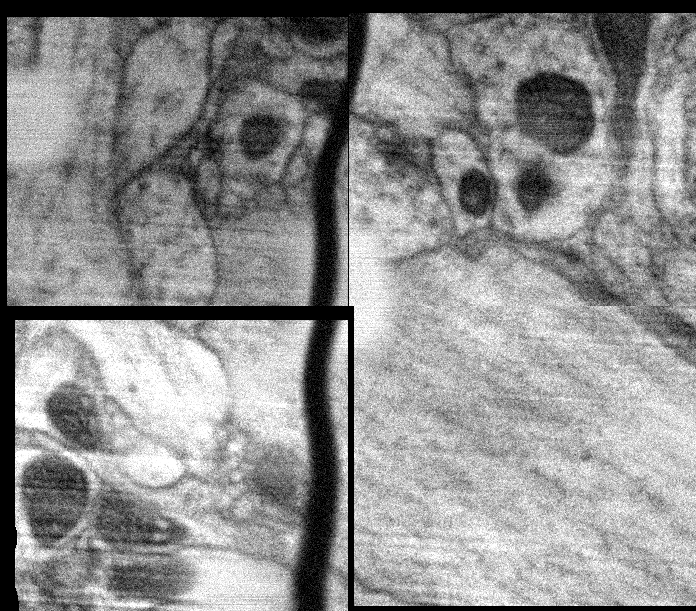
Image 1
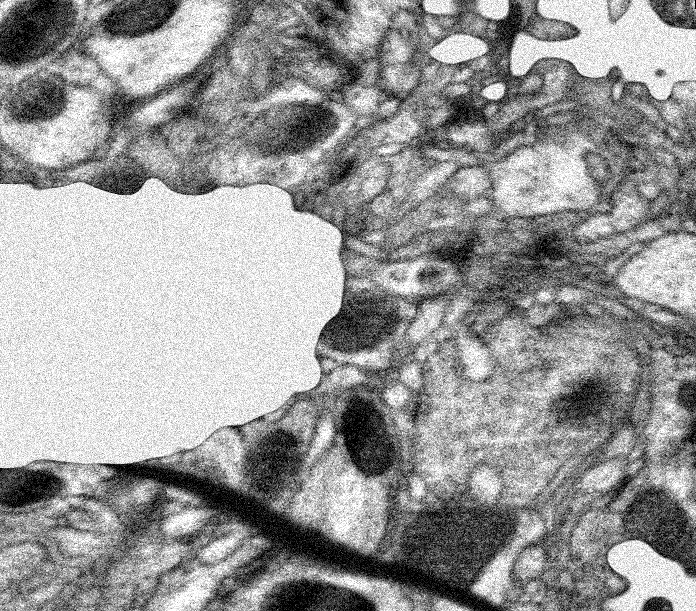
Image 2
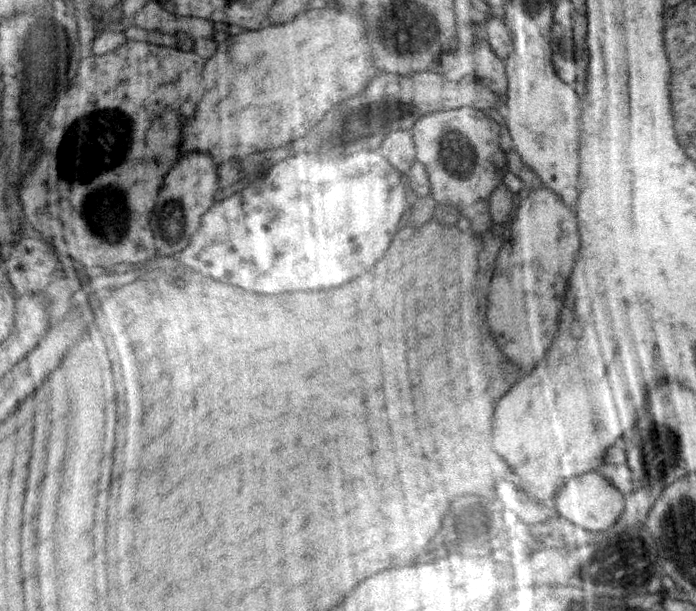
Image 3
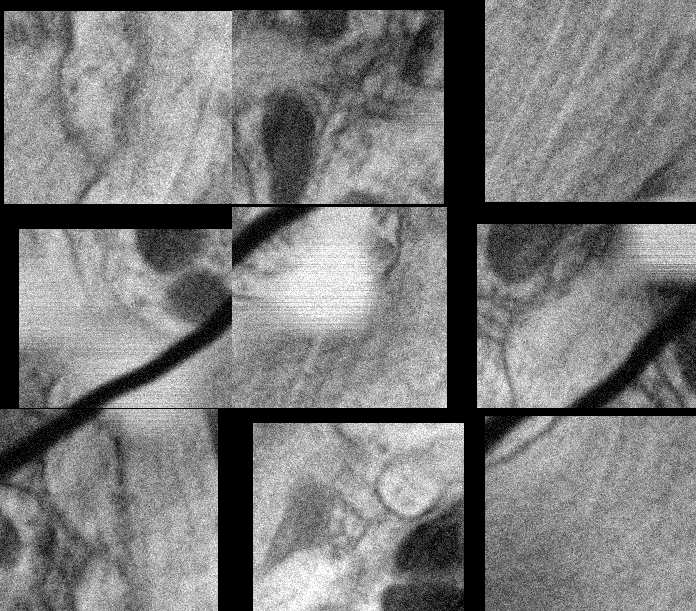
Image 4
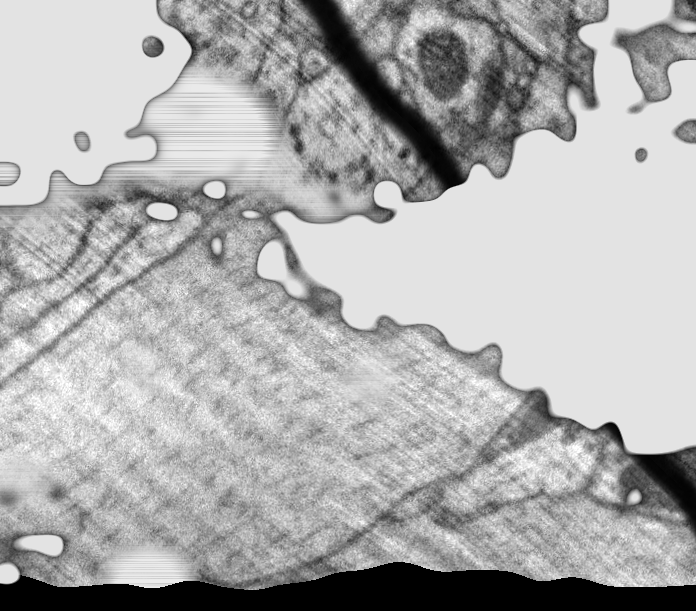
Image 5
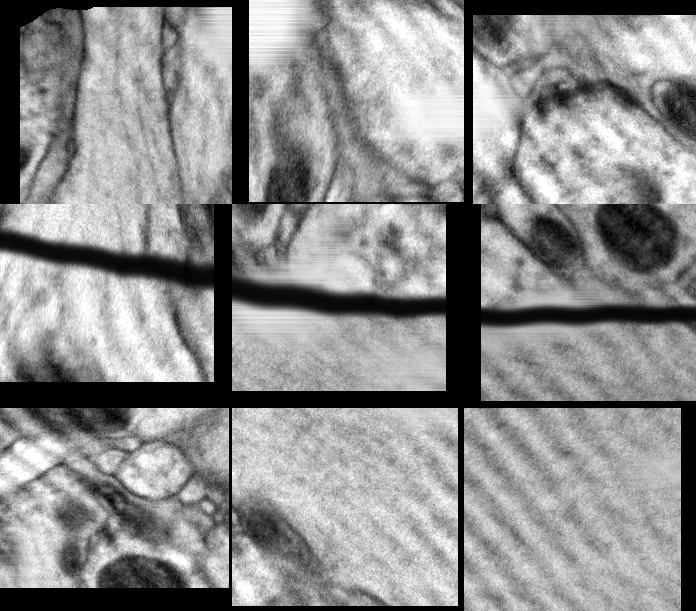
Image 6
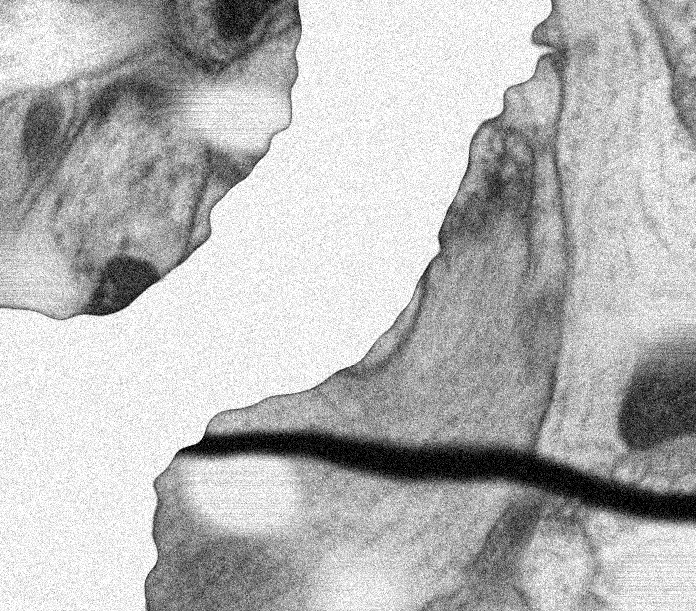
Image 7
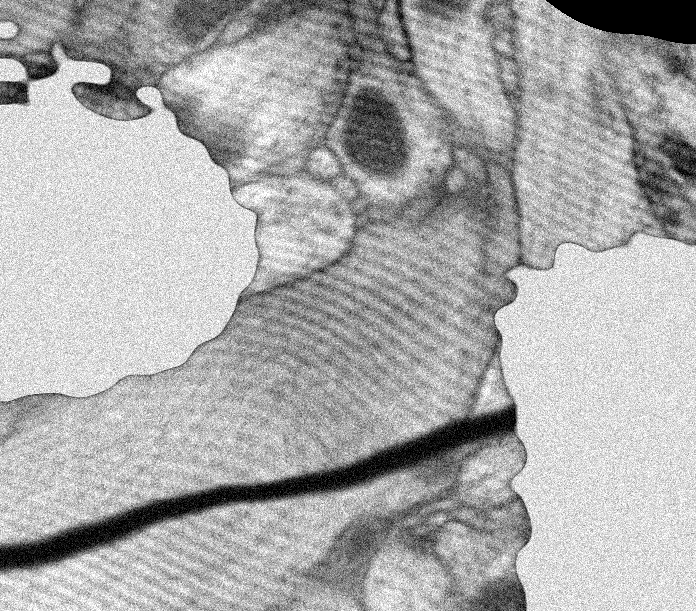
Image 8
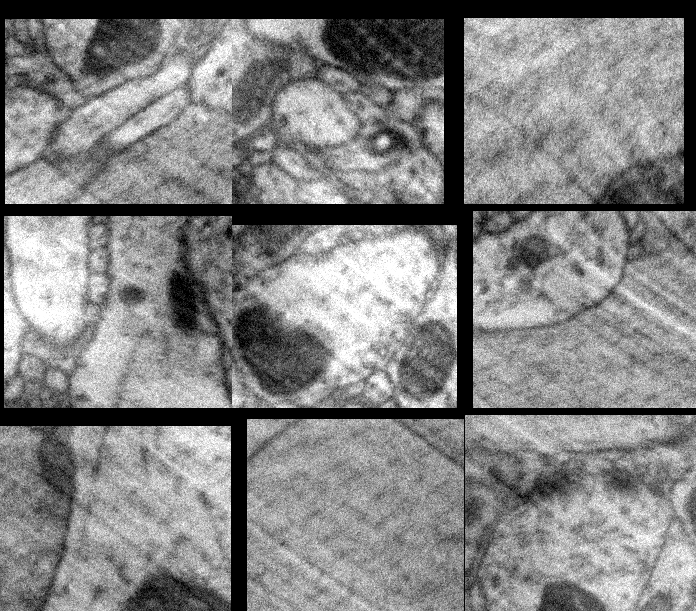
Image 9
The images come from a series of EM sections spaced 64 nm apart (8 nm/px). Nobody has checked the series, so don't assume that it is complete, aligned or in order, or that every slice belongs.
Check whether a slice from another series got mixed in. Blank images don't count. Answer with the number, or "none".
2

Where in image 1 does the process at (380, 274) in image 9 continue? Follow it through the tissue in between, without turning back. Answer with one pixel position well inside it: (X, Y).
(380, 65)

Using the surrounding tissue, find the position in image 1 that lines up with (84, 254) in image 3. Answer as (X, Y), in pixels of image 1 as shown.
(564, 227)

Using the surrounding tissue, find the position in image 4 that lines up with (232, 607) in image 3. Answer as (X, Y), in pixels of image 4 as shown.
(553, 186)

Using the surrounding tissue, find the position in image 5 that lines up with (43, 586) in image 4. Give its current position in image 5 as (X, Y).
(490, 117)

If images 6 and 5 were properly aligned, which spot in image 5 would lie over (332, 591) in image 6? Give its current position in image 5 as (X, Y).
(459, 484)

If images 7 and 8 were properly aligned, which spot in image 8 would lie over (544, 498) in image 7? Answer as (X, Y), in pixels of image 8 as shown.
(397, 514)

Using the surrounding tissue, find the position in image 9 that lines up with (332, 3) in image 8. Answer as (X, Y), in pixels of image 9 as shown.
(413, 241)

